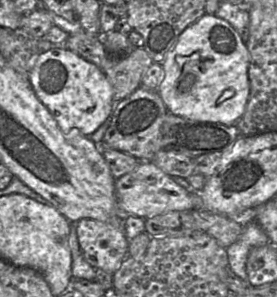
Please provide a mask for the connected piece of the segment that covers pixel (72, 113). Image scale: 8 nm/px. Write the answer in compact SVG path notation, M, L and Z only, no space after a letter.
M53 48L40 54L29 73L29 82L66 134L80 133L89 137L114 110L113 88L105 73L67 48Z

